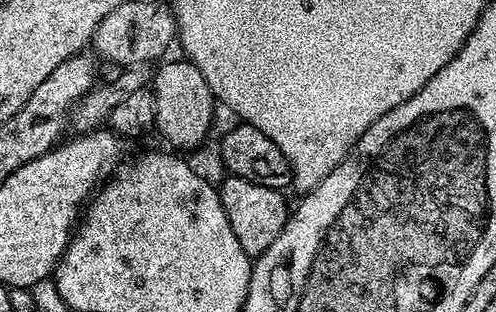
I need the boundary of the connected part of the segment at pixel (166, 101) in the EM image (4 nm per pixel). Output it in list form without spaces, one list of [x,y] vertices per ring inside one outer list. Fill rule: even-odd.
[[[165,60],[152,75],[151,89],[155,96],[156,133],[161,133],[178,151],[197,146],[209,134],[213,126],[215,99],[203,72],[188,60],[169,62]],[[162,65],[162,66],[161,66]],[[161,66],[161,67],[160,67]],[[181,149],[181,150],[180,150]]]

